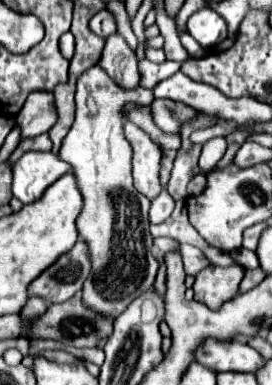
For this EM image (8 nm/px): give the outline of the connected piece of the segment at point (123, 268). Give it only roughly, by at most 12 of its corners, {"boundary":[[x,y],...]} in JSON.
{"boundary":[[96,64],[60,158],[84,198],[86,308],[118,318],[152,288],[150,200],[132,184],[122,106]]}

